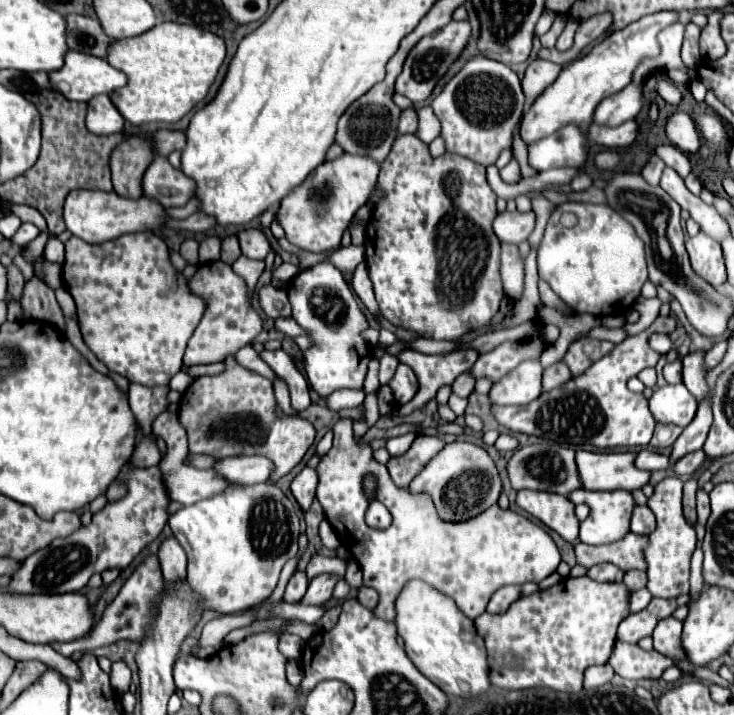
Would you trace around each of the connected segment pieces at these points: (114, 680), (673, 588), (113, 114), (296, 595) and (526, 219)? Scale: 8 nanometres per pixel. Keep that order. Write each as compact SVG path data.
M114 662L112 664L112 672L110 672L110 684L112 688L122 694L128 690L128 684L130 684L130 670L126 668L126 664L122 662Z
M670 476L656 484L654 494L648 498L648 508L656 516L656 530L648 536L646 546L646 562L648 562L648 590L658 598L676 598L680 594L688 594L688 578L690 578L690 558L696 548L696 530L682 516L682 480L678 476Z
M100 94L100 98L92 98L88 102L88 112L86 112L86 128L92 134L114 134L122 132L124 128L124 118L122 114L114 108L110 98L106 94Z
M296 570L296 572L292 574L292 578L288 580L288 586L286 586L286 592L284 592L284 600L290 602L290 604L300 602L302 596L306 594L306 588L308 588L308 584L306 584L306 574L304 574L302 570Z
M504 212L498 214L494 220L494 232L500 238L500 242L512 242L520 244L524 242L530 232L534 230L536 214L530 212Z

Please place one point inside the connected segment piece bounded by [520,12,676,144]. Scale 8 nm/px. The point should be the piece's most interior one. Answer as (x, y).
(571, 98)

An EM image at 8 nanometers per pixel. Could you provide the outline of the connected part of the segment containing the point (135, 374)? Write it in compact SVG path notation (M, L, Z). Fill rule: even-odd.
M152 232L126 234L104 244L88 244L76 236L66 242L66 260L62 266L66 290L78 306L80 330L86 346L112 372L126 376L142 386L168 386L170 378L182 368L184 348L198 326L206 300L188 290L188 280L176 272L170 262L168 246Z

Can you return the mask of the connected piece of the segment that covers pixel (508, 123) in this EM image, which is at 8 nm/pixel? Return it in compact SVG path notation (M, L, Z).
M484 56L472 58L432 102L434 114L442 122L446 150L482 166L494 164L500 152L512 146L512 126L522 116L522 106L524 94L516 72Z

